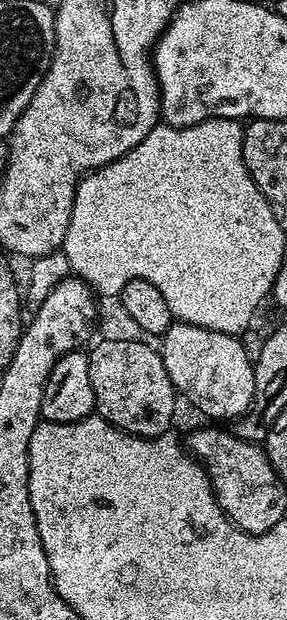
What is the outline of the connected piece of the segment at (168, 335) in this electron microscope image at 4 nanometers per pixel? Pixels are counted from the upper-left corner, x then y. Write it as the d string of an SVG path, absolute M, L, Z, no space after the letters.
M175 321L161 335L163 345L158 346L158 351L163 356L165 371L169 371L169 379L173 383L176 394L183 397L195 409L200 409L207 417L212 417L212 422L228 423L246 413L253 403L253 391L255 390L255 367L252 354L247 354L247 349L242 345L238 336L221 331L209 331L205 327L190 325L184 321Z

